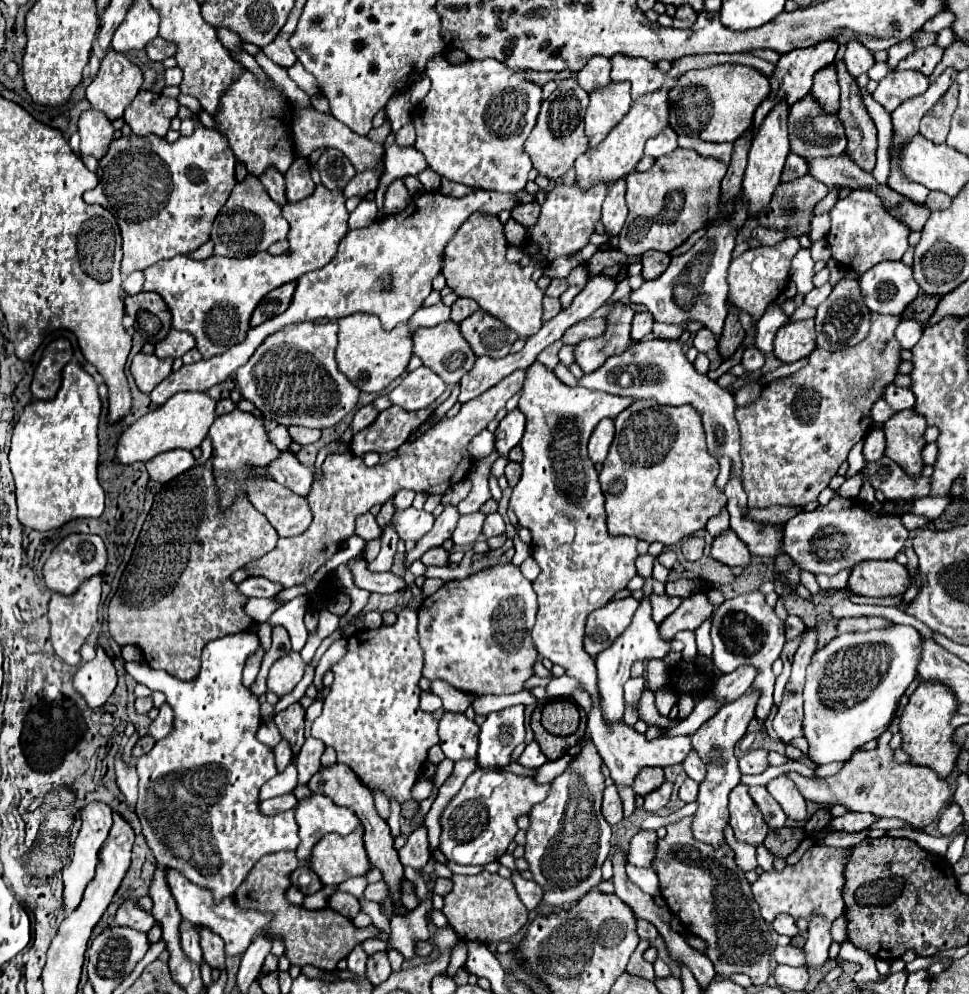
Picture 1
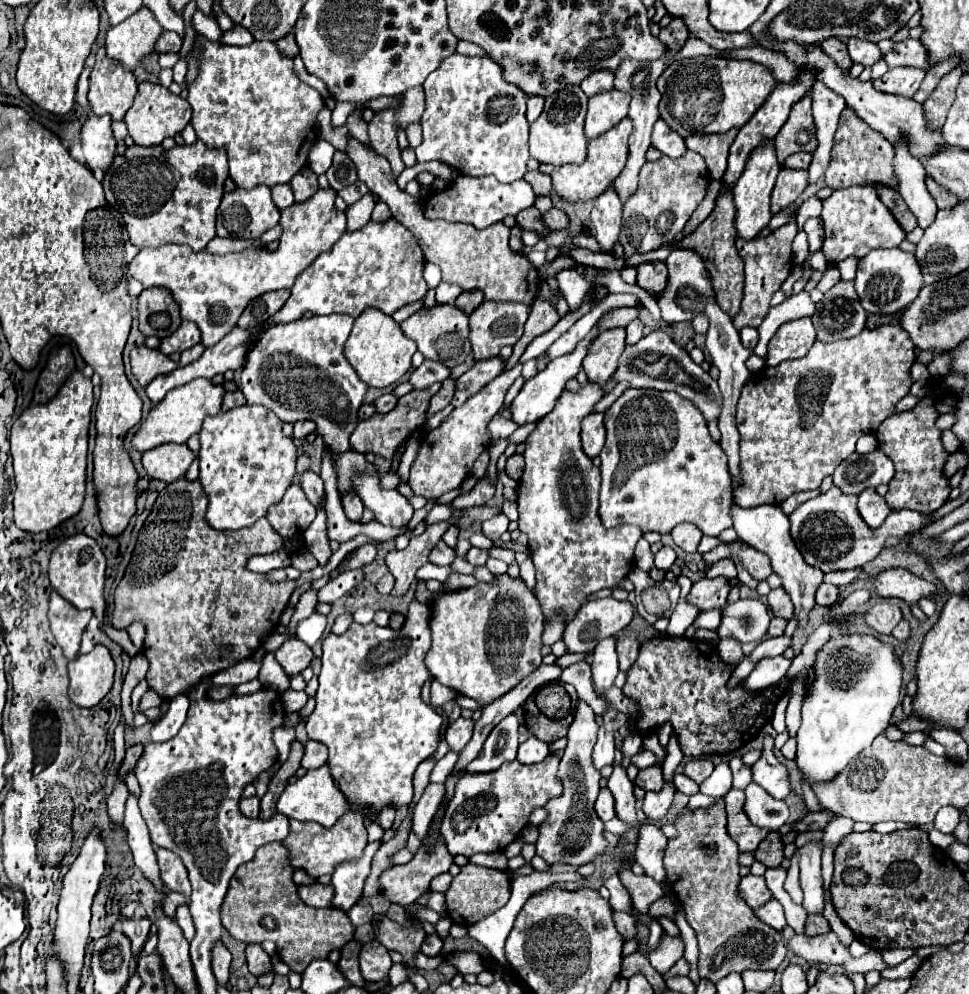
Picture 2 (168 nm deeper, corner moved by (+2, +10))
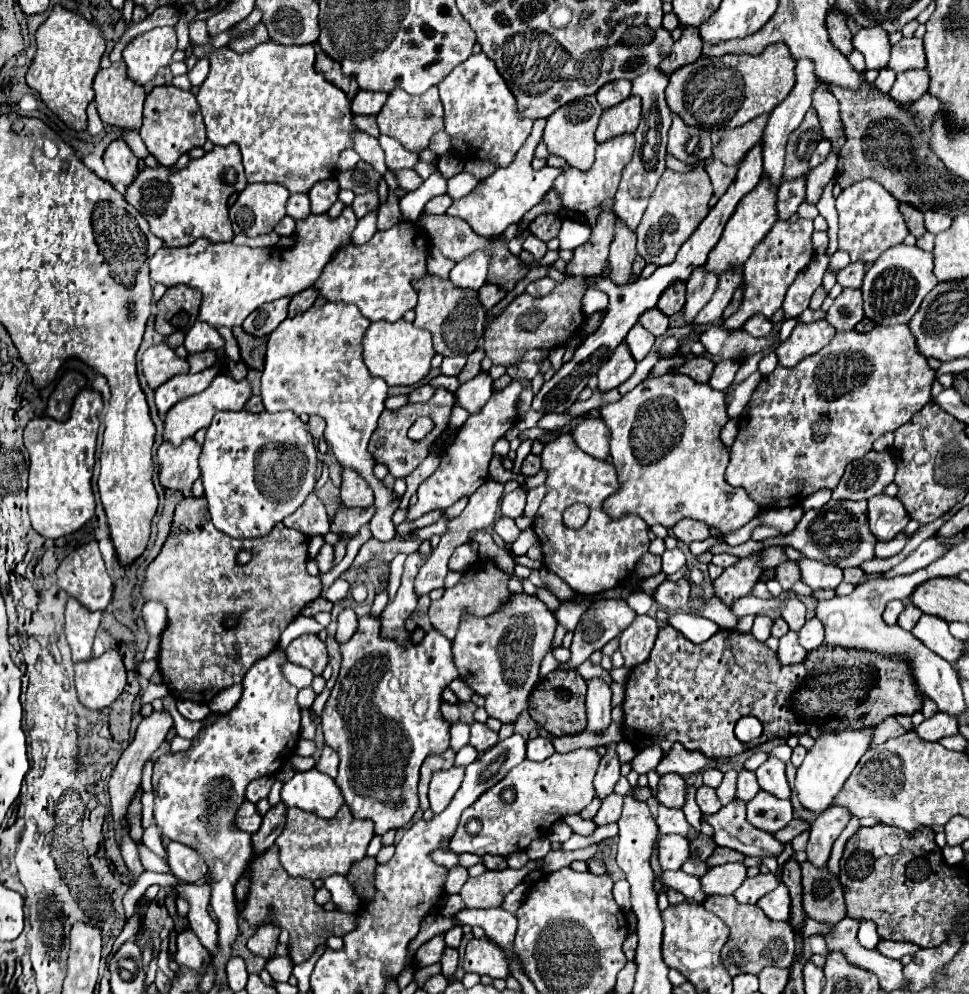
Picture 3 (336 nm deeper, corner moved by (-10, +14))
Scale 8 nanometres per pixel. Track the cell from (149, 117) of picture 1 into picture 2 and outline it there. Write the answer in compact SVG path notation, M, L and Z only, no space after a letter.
M142 82L138 86L136 100L132 108L126 112L124 122L128 124L128 134L138 146L160 146L164 138L174 138L176 134L182 134L184 126L190 122L190 104L188 100L174 96L168 88L152 82Z

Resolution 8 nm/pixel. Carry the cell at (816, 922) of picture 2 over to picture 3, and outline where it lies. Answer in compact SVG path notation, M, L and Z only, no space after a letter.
M808 860L802 866L802 906L808 918L824 924L836 924L846 916L840 880L828 868L814 868Z

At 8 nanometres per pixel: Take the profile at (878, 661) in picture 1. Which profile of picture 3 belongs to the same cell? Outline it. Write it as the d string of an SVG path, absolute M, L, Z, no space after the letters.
M864 726L858 730L846 728L846 730L838 730L838 732L822 732L816 738L814 746L808 750L802 766L796 772L796 792L798 792L798 798L804 808L820 814L834 804L834 796L840 792L842 784L852 774L852 770L856 768L862 754L870 748L874 730L876 730L876 726Z

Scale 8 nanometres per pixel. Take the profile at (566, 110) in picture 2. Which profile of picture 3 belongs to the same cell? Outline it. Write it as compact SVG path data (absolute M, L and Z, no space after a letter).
M584 96L584 98L578 98L574 102L564 104L562 108L558 108L558 112L554 112L548 118L544 138L542 138L544 144L548 146L548 152L564 158L570 166L574 166L578 170L588 170L594 164L594 148L596 148L594 130L596 130L600 114L602 114L602 108L600 108L596 96Z

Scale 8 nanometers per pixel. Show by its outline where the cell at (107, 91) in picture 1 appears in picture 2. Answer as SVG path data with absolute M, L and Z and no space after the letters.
M98 48L96 64L90 74L88 100L92 114L108 114L112 120L124 120L124 114L134 102L136 80L132 72L126 72L116 60L106 56L106 48Z

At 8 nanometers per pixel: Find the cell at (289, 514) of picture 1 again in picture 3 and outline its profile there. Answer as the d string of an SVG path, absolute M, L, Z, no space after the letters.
M310 494L294 514L286 516L284 524L306 536L330 532L330 520L326 516L326 508L324 508L322 500L316 498L316 494Z

